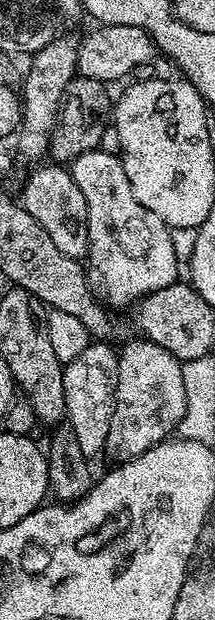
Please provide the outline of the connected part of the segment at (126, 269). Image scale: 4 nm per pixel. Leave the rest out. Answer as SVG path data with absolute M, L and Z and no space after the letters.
M100 149L96 151L88 151L87 153L80 155L78 159L73 160L71 170L75 185L79 185L79 190L81 190L83 193L83 197L87 197L87 229L89 230L87 274L89 277L89 288L93 290L94 295L101 300L102 304L110 309L129 306L129 308L132 308L134 304L144 299L146 295L155 293L167 285L178 282L179 275L177 275L177 251L175 248L173 248L174 232L162 221L162 219L155 217L155 213L151 213L151 209L143 209L143 205L139 205L139 201L135 201L135 193L131 193L131 181L127 181L127 173L121 164L120 154L112 155L111 153L107 153Z

